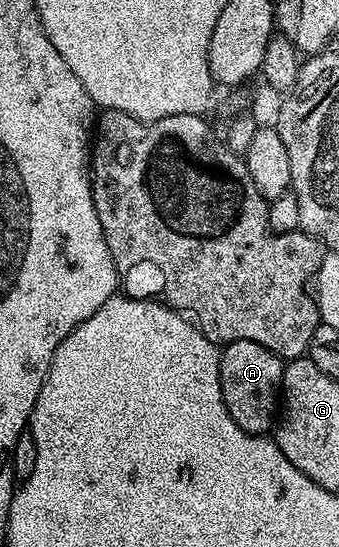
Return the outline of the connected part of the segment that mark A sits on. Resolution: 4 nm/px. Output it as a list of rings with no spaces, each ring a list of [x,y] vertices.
[[[238,340],[222,349],[219,357],[221,394],[233,422],[237,422],[241,430],[254,436],[272,431],[277,420],[277,409],[281,404],[283,366],[284,361],[257,342]]]

